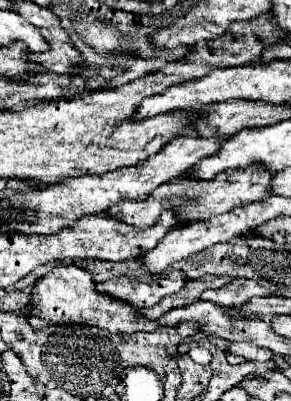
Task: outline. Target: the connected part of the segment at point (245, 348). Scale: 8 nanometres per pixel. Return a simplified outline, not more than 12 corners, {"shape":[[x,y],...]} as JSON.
{"shape":[[231,342],[227,352],[245,360],[267,362],[271,350],[253,342]]}

